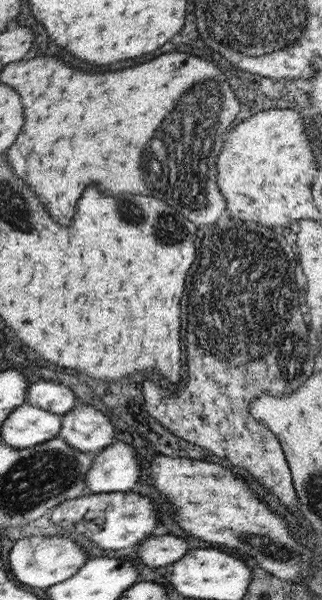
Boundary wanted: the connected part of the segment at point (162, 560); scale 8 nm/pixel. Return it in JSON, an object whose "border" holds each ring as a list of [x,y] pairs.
{"border":[[[164,532],[162,535],[150,536],[146,540],[142,540],[134,554],[136,559],[132,561],[140,561],[146,563],[148,567],[163,567],[182,560],[186,551],[190,549],[183,538]]]}

